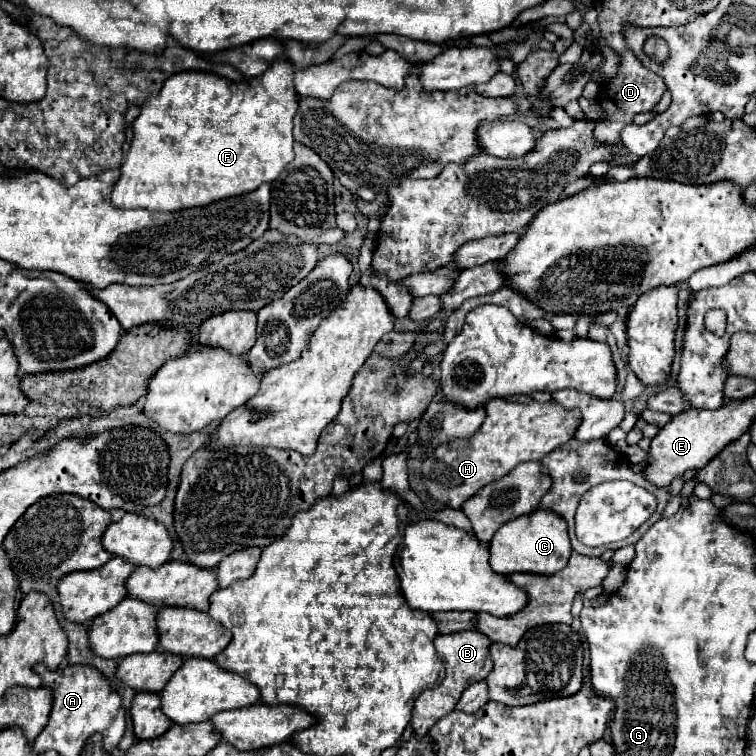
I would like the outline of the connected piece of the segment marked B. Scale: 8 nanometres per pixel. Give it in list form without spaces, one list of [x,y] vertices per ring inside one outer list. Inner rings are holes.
[[[476,629],[458,631],[458,633],[450,633],[450,635],[436,635],[434,647],[436,647],[440,661],[446,667],[446,677],[438,687],[422,691],[422,695],[416,699],[414,711],[412,711],[412,721],[410,721],[416,737],[424,737],[426,731],[430,731],[430,727],[438,719],[442,719],[444,715],[454,711],[456,701],[460,699],[462,691],[468,685],[472,685],[476,681],[484,681],[488,677],[488,673],[492,671],[492,661],[488,657],[488,645],[490,645],[490,641]]]

